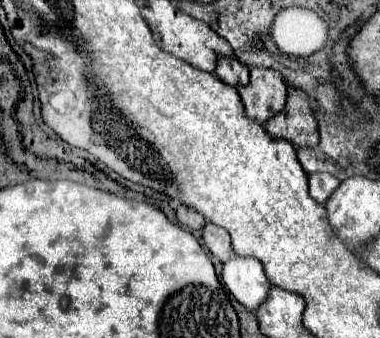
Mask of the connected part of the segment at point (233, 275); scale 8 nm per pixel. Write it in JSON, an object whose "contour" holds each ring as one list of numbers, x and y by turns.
{"contour":[[232,254,232,258,224,262,222,280,232,296,252,312,266,300,270,290,270,282,262,264,250,256]]}

